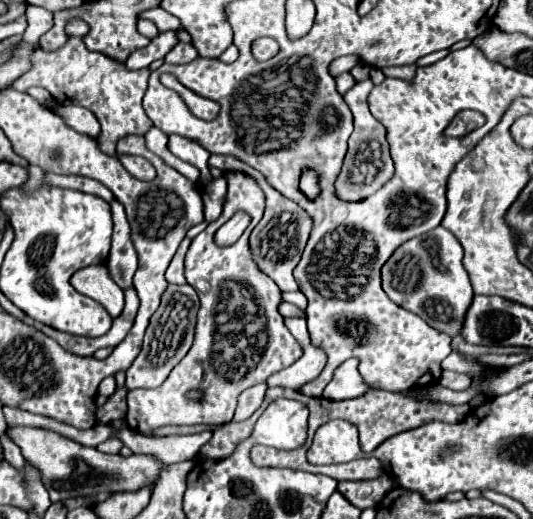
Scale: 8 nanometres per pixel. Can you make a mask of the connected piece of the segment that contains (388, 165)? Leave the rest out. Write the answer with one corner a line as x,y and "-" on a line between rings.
371,79
364,82
358,82
354,85
354,89
350,89
344,95
344,101
348,103
352,115
354,115
354,133
350,135
348,141
348,153
342,165
342,171
334,183
336,189
336,197
342,201
364,201
370,195
374,195
380,187
384,187
390,177
394,175
394,161
390,157
390,147
386,141
386,129
382,127
382,123
378,123
370,109
368,109
368,95
374,84

